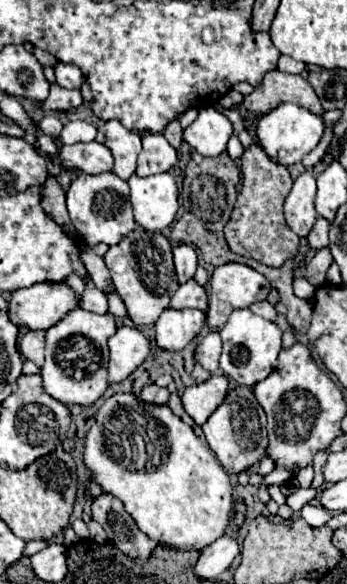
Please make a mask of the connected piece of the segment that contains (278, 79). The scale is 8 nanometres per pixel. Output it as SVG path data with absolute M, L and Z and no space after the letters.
M278 69L268 71L262 83L250 95L244 97L242 105L252 113L266 115L272 109L276 109L280 103L286 103L286 101L298 103L316 115L324 113L314 89L302 75L282 73Z

